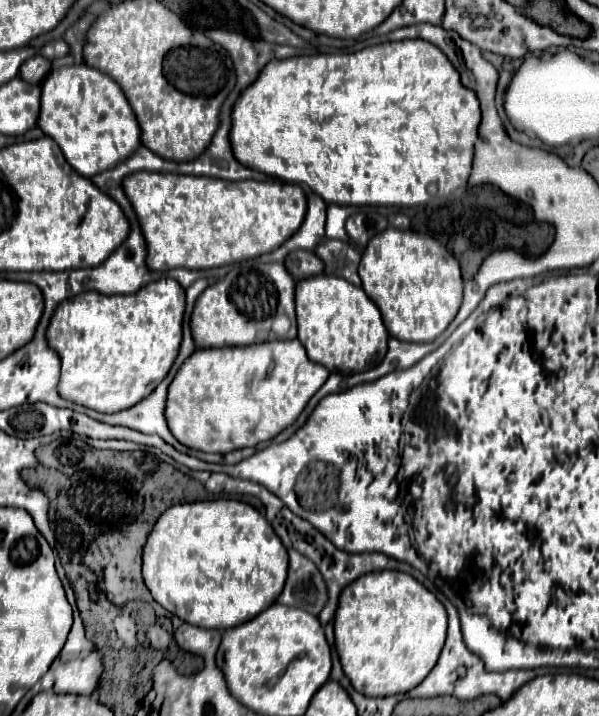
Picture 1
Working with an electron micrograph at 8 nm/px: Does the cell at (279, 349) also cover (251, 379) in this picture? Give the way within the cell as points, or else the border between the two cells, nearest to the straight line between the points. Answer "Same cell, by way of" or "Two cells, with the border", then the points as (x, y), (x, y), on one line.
Same cell, by way of (267, 347), (249, 373)

